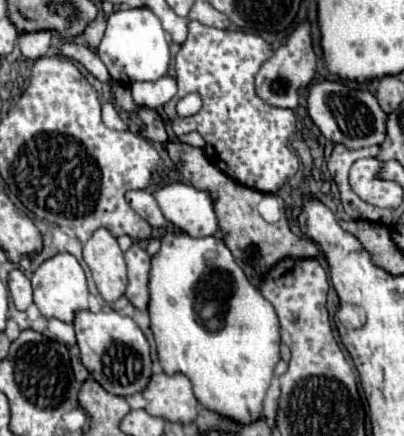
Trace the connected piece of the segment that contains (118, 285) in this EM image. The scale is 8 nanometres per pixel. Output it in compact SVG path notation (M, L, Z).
M107 228L95 230L95 234L83 246L83 258L93 274L99 294L107 302L115 302L127 290L127 268L123 252L115 236Z

